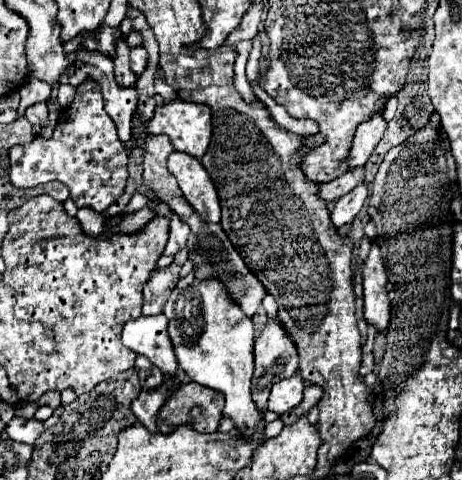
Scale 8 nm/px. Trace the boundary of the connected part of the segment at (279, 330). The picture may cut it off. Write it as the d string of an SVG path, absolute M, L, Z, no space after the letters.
M268 319L260 337L254 343L254 377L252 395L260 411L266 411L266 401L274 381L298 373L298 349L280 319Z

